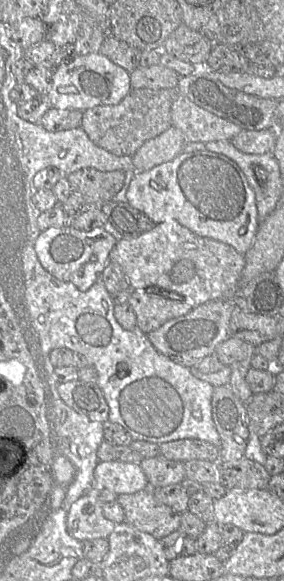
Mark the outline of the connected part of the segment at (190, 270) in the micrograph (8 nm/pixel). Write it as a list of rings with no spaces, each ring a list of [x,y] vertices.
[[[176,220],[155,223],[153,229],[136,238],[122,238],[110,252],[110,260],[117,263],[130,289],[153,289],[176,293],[189,300],[194,306],[234,296],[245,266],[245,254],[224,242],[195,234]]]

